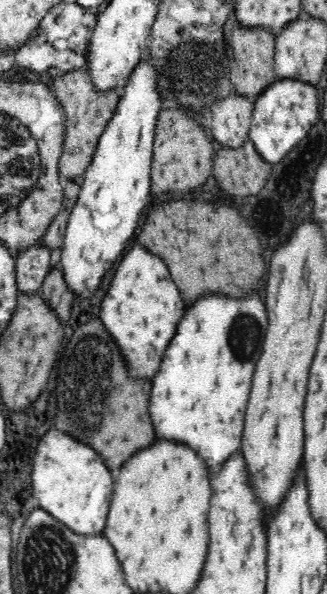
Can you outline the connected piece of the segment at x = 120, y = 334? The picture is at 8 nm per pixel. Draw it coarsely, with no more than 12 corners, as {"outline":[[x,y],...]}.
{"outline":[[134,242],[99,318],[131,376],[150,378],[186,302],[160,255]]}

